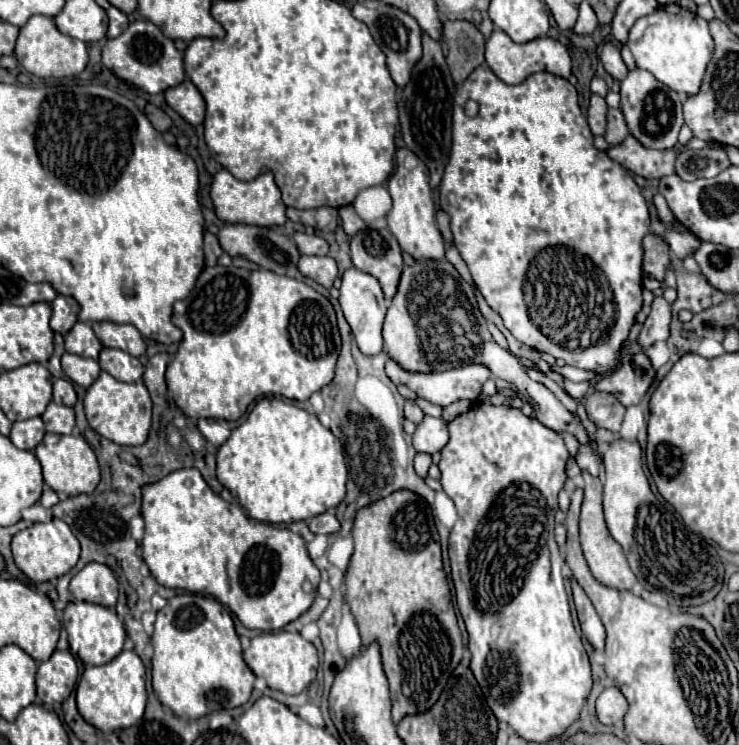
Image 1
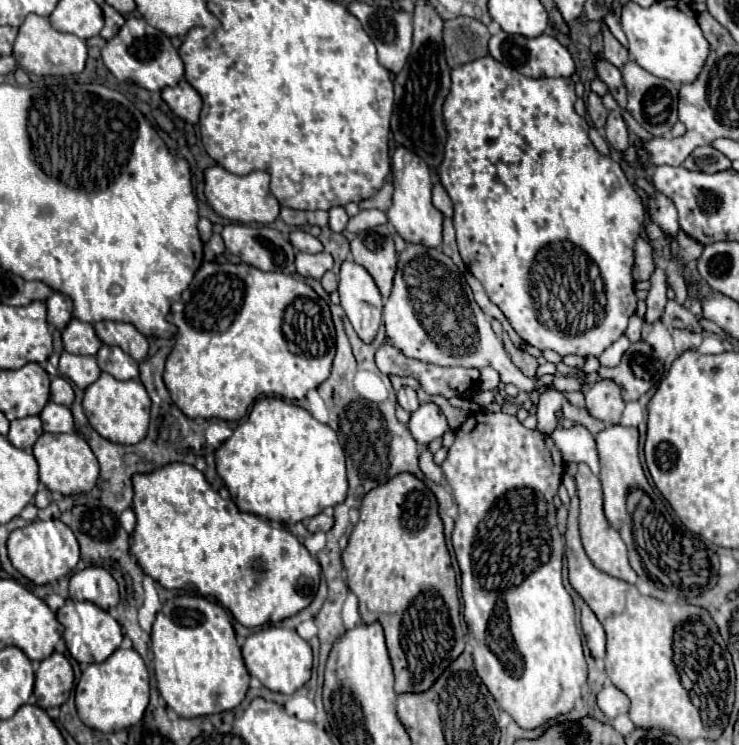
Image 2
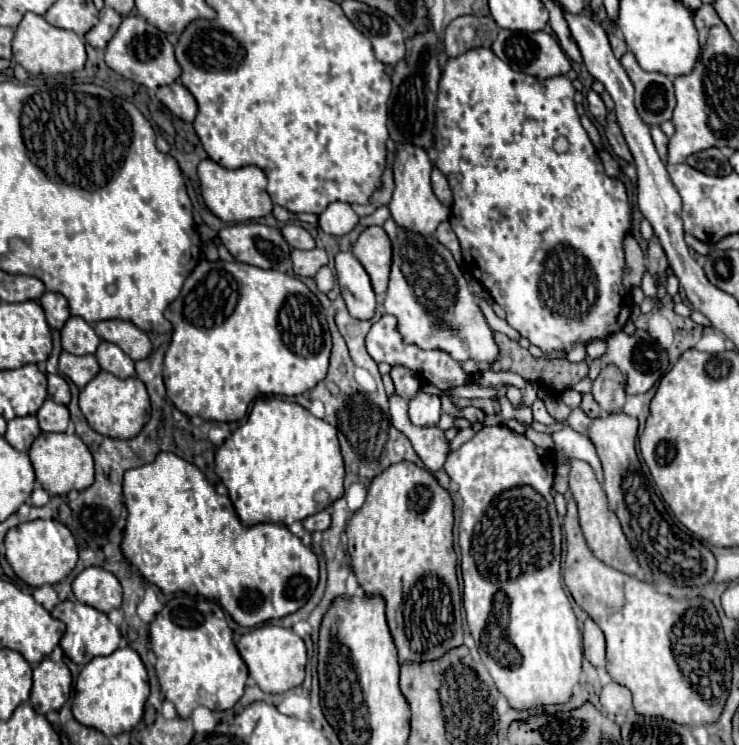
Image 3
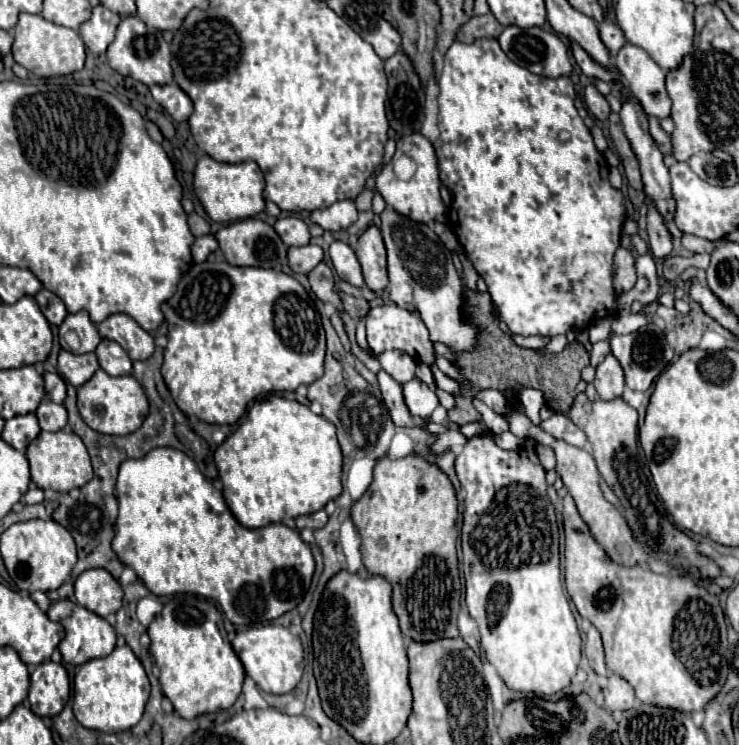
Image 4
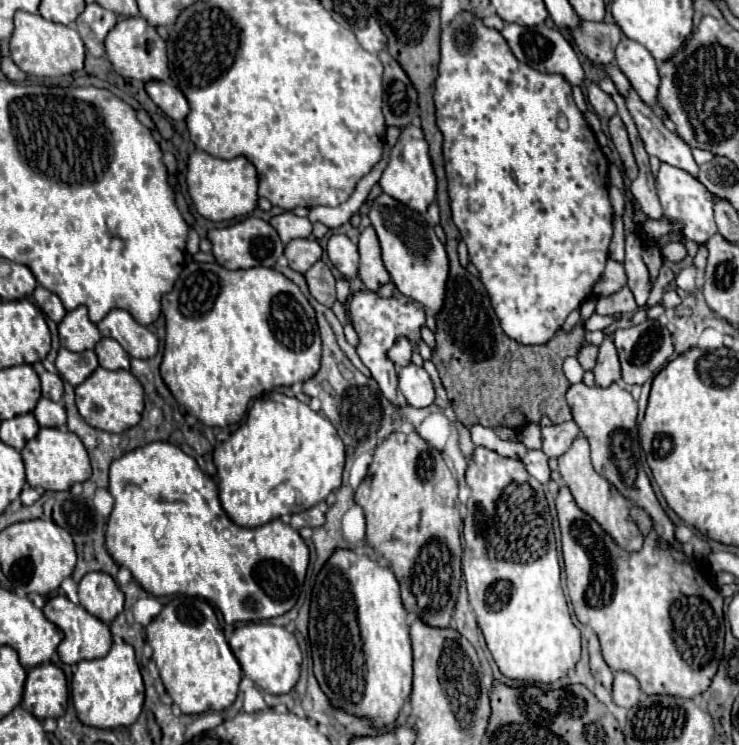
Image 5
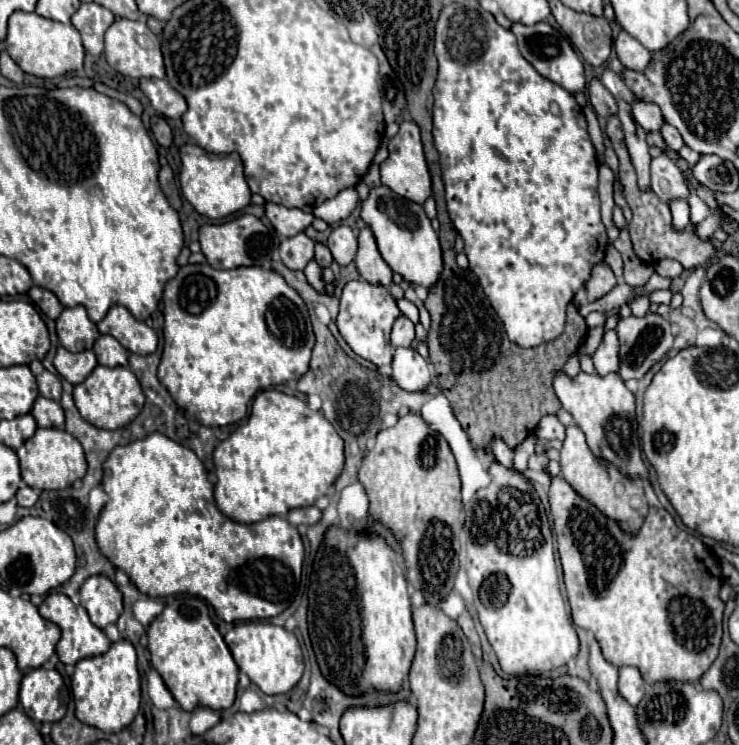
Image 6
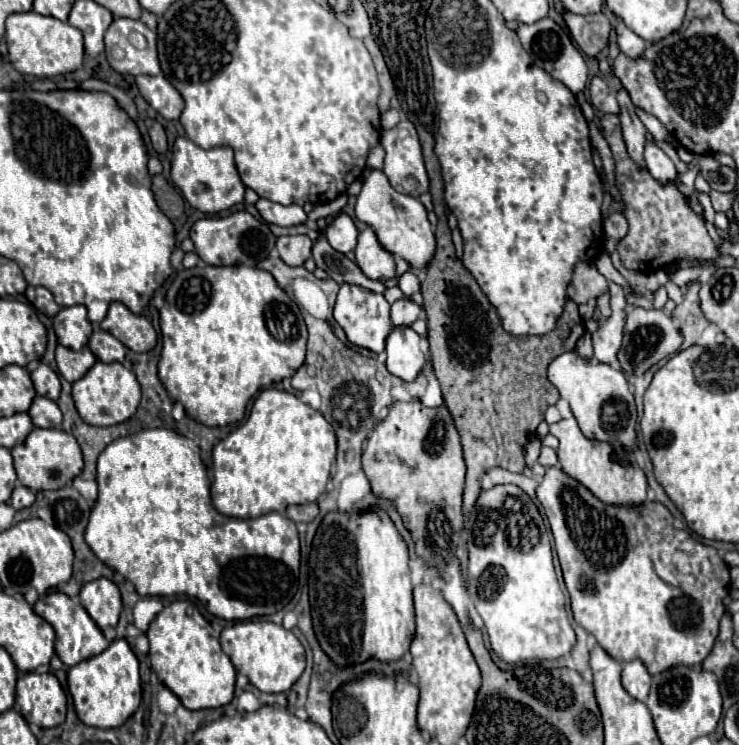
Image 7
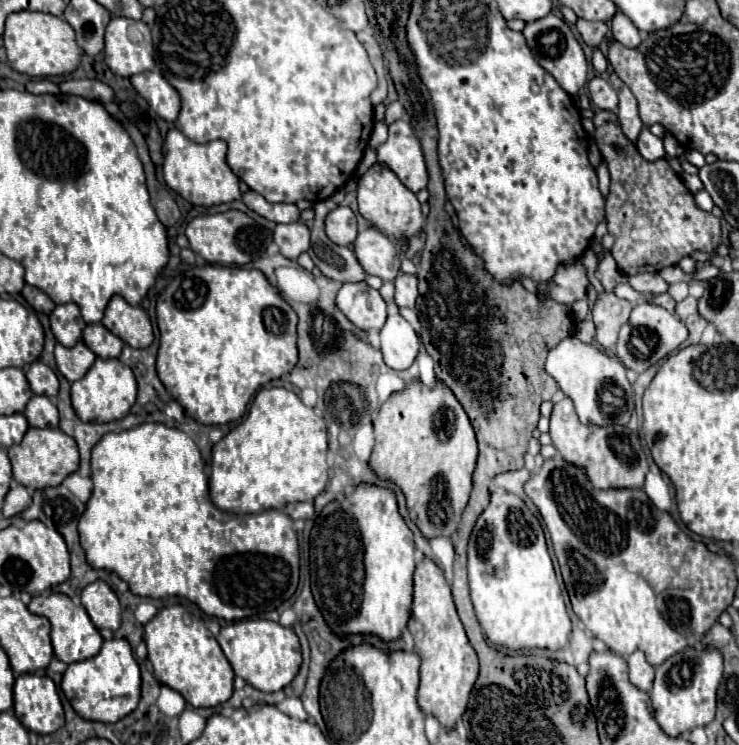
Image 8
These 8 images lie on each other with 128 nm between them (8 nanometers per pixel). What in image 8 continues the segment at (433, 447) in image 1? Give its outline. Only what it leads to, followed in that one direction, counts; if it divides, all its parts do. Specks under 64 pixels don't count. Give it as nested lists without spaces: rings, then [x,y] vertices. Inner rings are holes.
[[[390,312],[384,328],[380,330],[380,342],[384,362],[394,370],[410,368],[420,350],[418,334],[398,312]]]

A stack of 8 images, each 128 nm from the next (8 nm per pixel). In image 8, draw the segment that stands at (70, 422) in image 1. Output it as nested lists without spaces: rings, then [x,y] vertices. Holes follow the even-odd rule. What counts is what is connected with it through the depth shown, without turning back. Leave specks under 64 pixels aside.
[[[32,396],[24,416],[34,428],[58,428],[58,408],[48,396]]]

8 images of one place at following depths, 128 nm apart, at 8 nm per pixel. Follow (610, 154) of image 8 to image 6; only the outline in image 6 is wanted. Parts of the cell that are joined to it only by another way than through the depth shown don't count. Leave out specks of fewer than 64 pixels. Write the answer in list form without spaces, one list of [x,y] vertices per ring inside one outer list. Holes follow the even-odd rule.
[[[618,116],[608,118],[606,134],[608,134],[608,138],[612,142],[612,148],[616,150],[616,156],[620,160],[620,180],[622,180],[622,186],[624,186],[624,198],[626,198],[630,210],[632,210],[632,222],[628,224],[628,230],[630,230],[632,244],[634,244],[634,250],[640,256],[640,260],[646,262],[646,264],[656,264],[662,258],[672,258],[688,270],[702,266],[712,256],[714,246],[710,242],[702,242],[696,236],[696,230],[692,230],[692,224],[684,232],[674,232],[674,228],[670,226],[670,208],[668,208],[668,204],[658,200],[658,196],[654,192],[640,192],[638,190],[636,170],[632,168],[628,148],[624,144],[624,132],[622,132]]]

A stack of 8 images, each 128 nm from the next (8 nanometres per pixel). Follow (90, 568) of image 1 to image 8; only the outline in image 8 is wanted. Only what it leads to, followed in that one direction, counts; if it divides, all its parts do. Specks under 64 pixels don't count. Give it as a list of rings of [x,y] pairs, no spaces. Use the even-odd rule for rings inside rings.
[[[96,580],[82,590],[82,606],[86,608],[96,628],[118,630],[122,620],[120,600],[104,580]]]

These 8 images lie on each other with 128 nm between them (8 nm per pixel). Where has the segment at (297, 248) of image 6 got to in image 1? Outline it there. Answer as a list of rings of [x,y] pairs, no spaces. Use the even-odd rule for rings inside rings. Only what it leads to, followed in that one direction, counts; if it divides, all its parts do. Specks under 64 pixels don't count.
[[[302,256],[298,262],[298,270],[304,276],[322,284],[324,288],[332,288],[334,280],[338,276],[336,262],[330,256]]]

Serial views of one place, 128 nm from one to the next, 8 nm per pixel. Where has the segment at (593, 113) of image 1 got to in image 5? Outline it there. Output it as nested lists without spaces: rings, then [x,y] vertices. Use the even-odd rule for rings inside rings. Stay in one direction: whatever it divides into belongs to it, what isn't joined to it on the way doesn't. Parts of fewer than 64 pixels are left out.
[[[590,84],[588,86],[588,102],[592,104],[592,108],[596,110],[596,114],[600,116],[600,118],[610,118],[610,116],[614,116],[616,114],[616,104],[614,104],[614,100],[606,94],[606,92],[602,92],[600,88],[598,88],[598,84]]]

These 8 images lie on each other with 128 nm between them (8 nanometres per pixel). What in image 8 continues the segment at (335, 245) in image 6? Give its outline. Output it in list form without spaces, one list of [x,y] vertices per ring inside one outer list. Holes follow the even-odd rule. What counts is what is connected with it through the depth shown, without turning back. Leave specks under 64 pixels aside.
[[[336,206],[326,216],[326,234],[334,244],[350,246],[356,240],[356,216],[346,206]]]

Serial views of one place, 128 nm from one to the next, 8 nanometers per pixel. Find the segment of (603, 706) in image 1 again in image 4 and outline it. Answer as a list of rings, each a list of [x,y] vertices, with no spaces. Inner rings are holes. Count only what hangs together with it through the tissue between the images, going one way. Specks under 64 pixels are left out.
[[[610,674],[608,676],[608,686],[604,688],[604,700],[606,700],[606,708],[610,712],[628,710],[636,704],[634,688],[624,678],[620,678],[616,674]]]

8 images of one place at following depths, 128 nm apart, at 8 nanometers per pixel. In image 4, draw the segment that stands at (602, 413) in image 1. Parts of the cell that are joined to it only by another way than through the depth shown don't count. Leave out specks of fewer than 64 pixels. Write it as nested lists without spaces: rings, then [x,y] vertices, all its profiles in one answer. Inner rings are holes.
[[[608,354],[606,360],[596,368],[594,386],[596,386],[600,400],[614,400],[614,398],[622,396],[624,372],[620,368],[620,362],[612,354]]]

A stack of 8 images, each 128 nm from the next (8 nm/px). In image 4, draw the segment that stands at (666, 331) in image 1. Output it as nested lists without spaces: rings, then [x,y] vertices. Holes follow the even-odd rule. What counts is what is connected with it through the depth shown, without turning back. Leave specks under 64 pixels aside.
[[[646,200],[646,202],[648,202],[648,226],[646,226],[648,248],[654,258],[666,258],[672,252],[672,240],[668,236],[662,216],[652,208],[650,200]]]

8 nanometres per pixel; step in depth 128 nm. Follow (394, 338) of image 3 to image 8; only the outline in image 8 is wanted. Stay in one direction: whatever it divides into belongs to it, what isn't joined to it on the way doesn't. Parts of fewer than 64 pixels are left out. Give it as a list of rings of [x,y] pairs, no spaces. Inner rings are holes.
[[[366,282],[344,284],[336,296],[338,310],[360,330],[378,330],[386,320],[386,302]]]

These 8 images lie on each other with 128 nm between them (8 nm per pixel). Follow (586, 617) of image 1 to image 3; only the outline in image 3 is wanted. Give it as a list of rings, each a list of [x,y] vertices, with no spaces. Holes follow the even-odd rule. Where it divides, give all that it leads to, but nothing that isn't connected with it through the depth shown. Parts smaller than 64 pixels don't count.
[[[586,618],[586,622],[584,622],[584,656],[596,668],[606,664],[604,634],[592,618]]]

